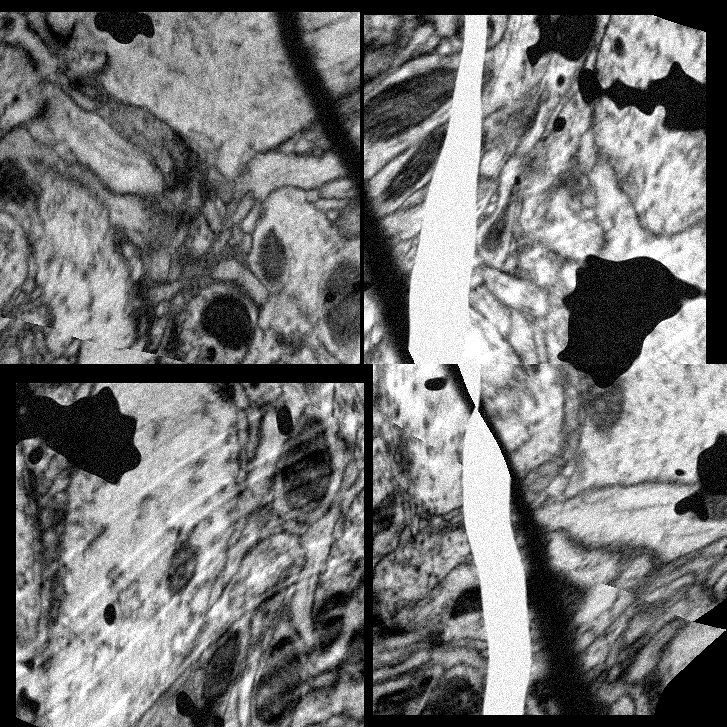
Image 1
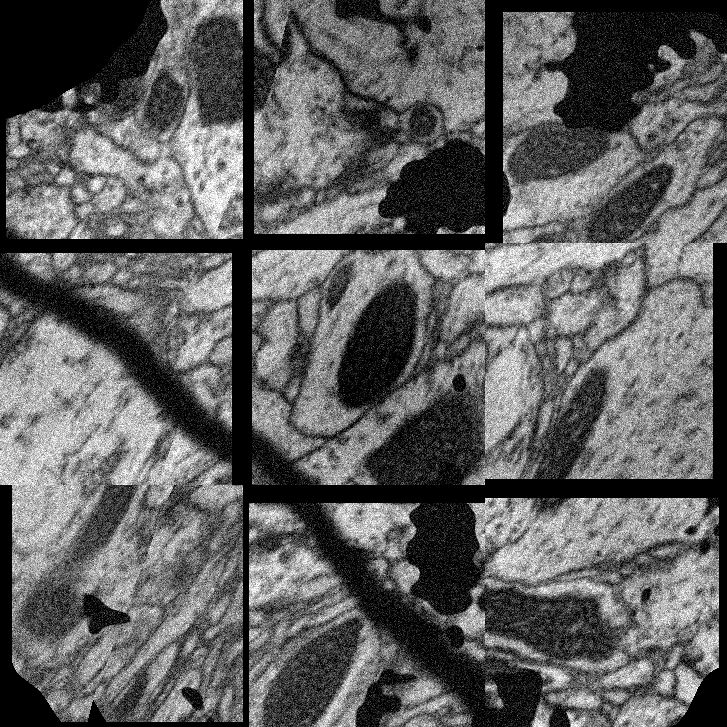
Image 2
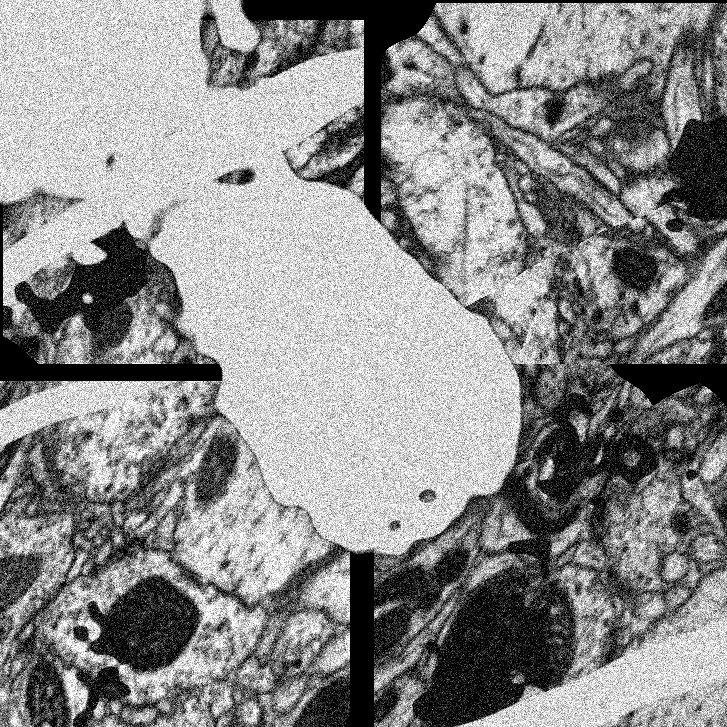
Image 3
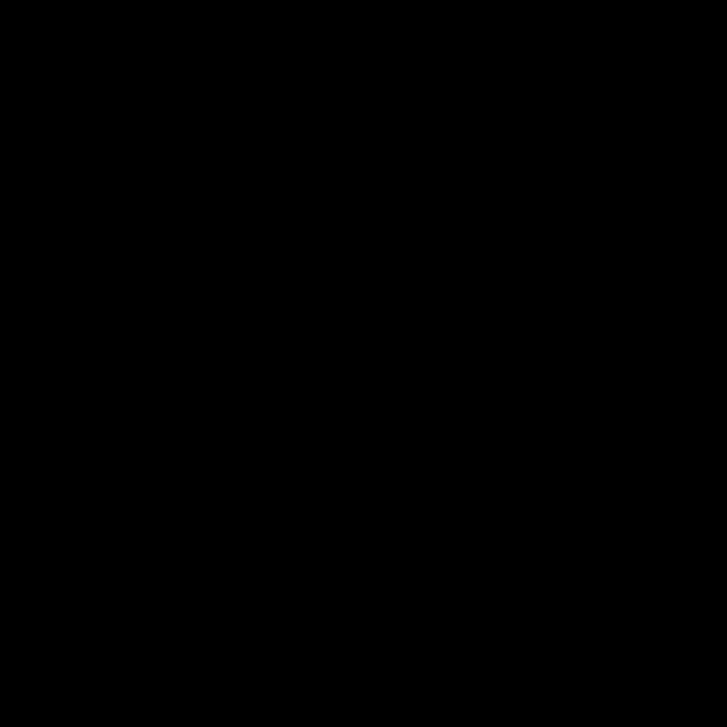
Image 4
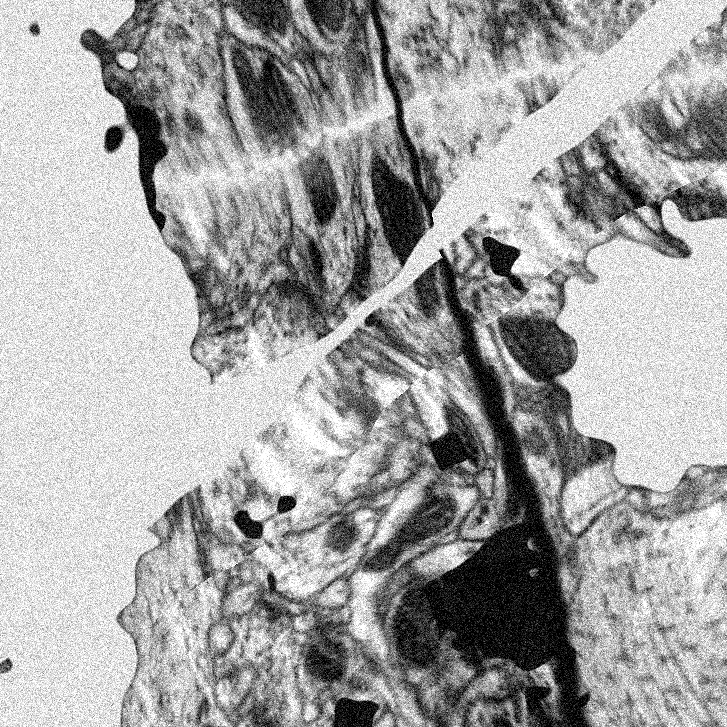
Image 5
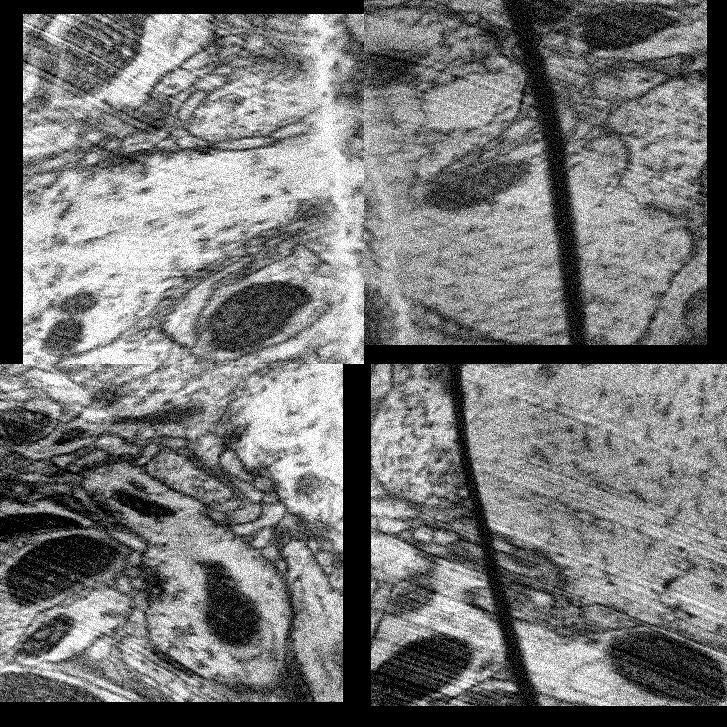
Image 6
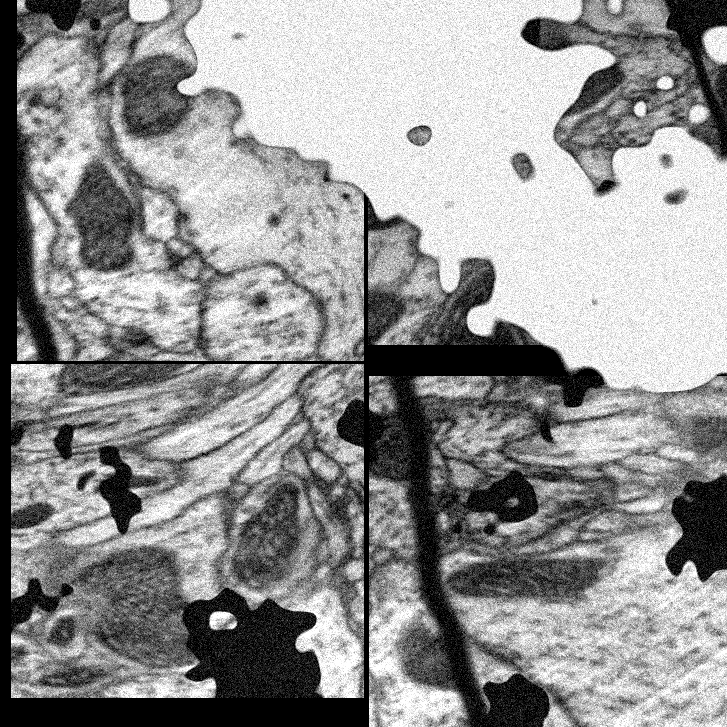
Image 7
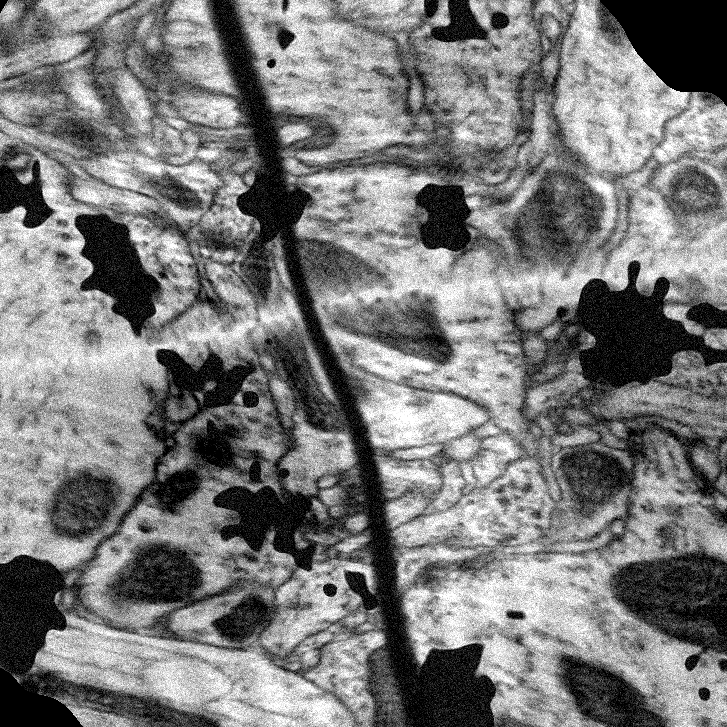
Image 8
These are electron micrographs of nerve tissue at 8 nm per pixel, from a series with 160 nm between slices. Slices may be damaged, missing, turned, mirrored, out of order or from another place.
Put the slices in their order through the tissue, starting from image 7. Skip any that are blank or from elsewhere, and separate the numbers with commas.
7, 8, 2, 6, 1, 5, 3

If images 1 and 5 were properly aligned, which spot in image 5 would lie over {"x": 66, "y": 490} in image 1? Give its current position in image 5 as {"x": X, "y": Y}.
{"x": 573, "y": 162}

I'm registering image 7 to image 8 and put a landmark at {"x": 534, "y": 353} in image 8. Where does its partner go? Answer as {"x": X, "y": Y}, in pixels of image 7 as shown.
{"x": 273, "y": 423}

